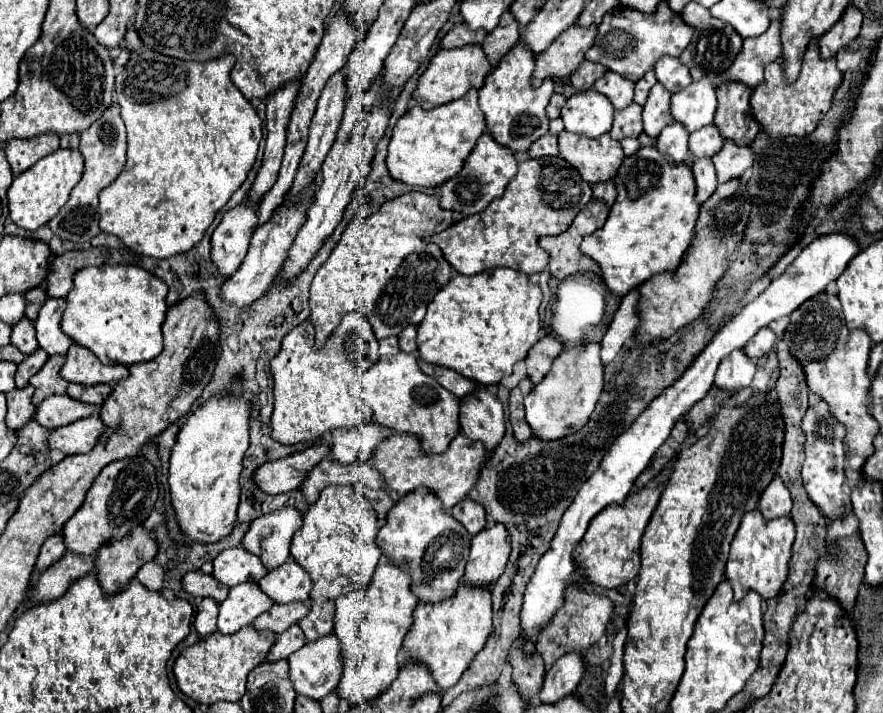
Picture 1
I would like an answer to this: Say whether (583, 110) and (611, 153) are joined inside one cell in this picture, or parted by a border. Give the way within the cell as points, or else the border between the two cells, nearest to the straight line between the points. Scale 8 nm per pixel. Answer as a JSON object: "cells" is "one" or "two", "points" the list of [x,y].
{"cells":"two","points":[[564,130],[568,131],[569,133],[578,133],[579,135],[591,139],[596,139],[601,137],[601,135],[608,134]]}

